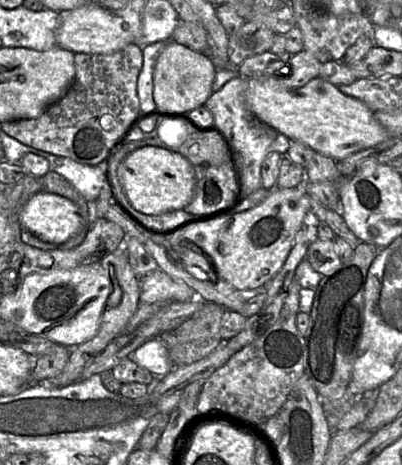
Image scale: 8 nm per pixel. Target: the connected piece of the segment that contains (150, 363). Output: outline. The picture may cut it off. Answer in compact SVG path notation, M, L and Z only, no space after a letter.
M160 338L147 340L128 358L148 369L157 378L167 375L173 369L169 349Z

